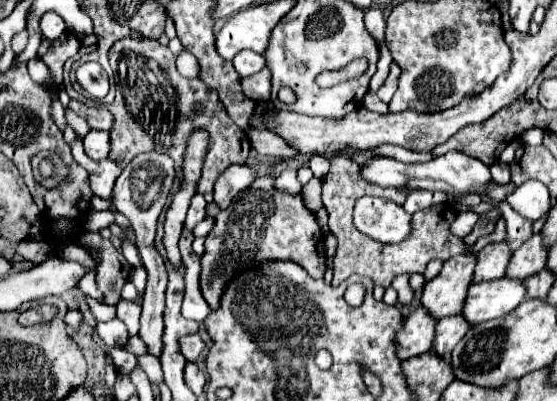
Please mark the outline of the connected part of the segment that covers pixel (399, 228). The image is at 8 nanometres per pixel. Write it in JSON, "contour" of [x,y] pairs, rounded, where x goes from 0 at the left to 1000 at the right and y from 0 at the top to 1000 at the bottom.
{"contour":[[[650,491],[636,516],[636,561],[682,606],[718,606],[740,581],[740,536],[707,501]]]}

